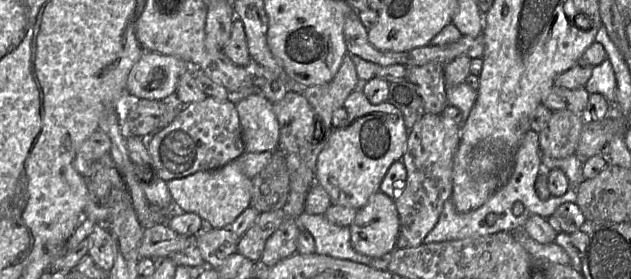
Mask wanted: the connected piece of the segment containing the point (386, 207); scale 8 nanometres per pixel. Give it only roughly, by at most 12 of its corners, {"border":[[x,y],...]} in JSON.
{"border":[[378,191],[350,225],[353,248],[371,258],[397,248],[395,198]]}

